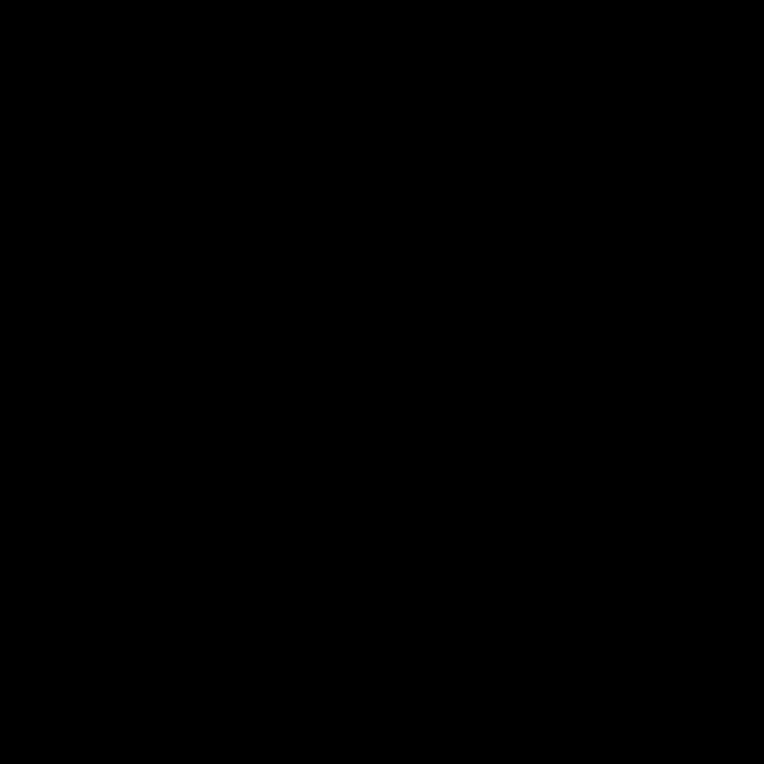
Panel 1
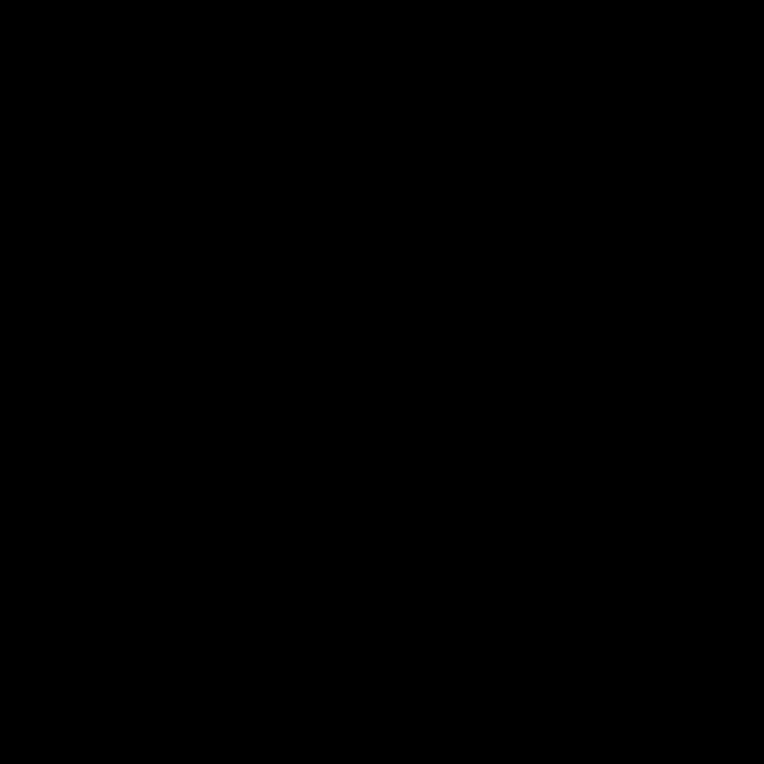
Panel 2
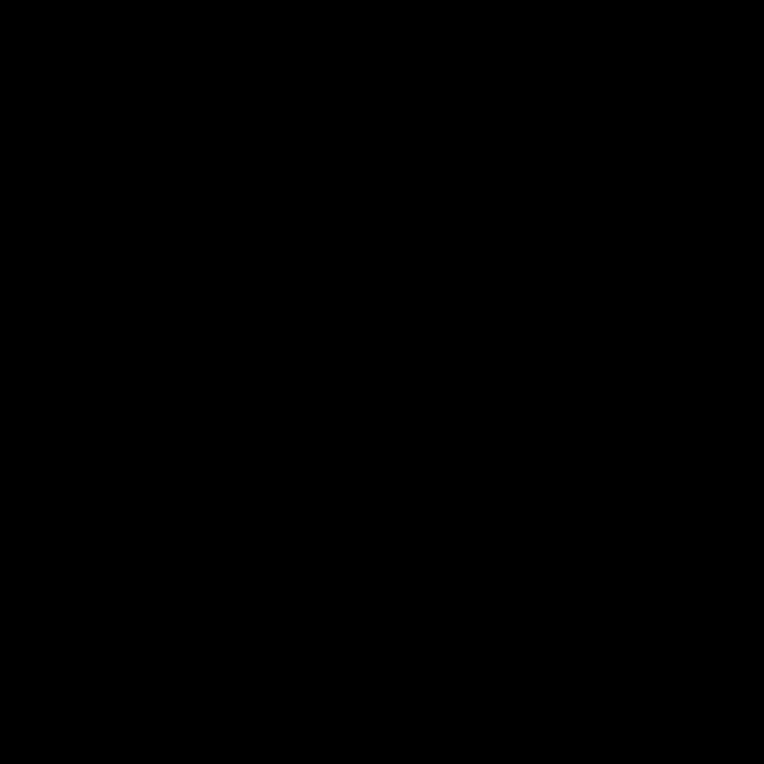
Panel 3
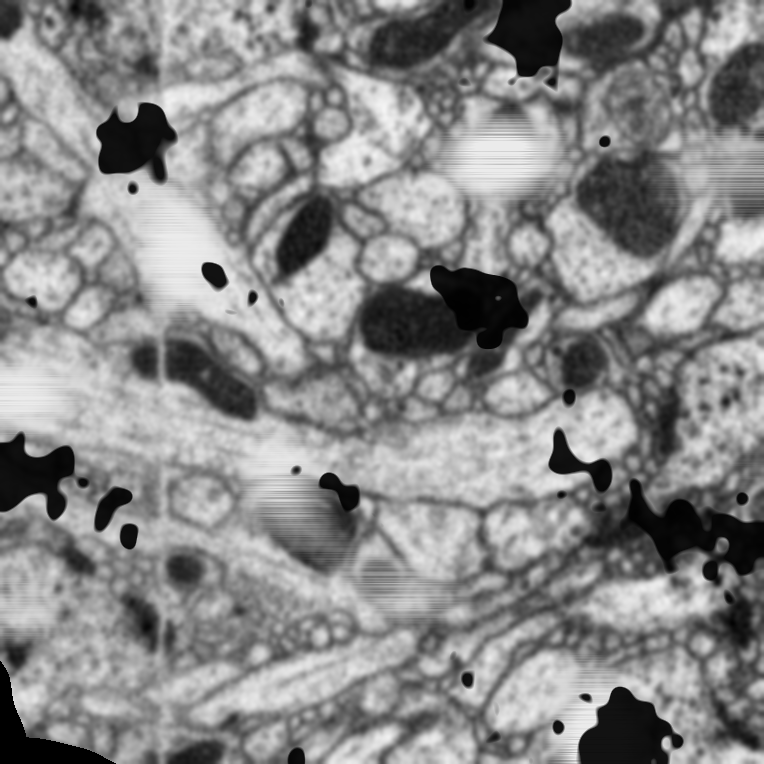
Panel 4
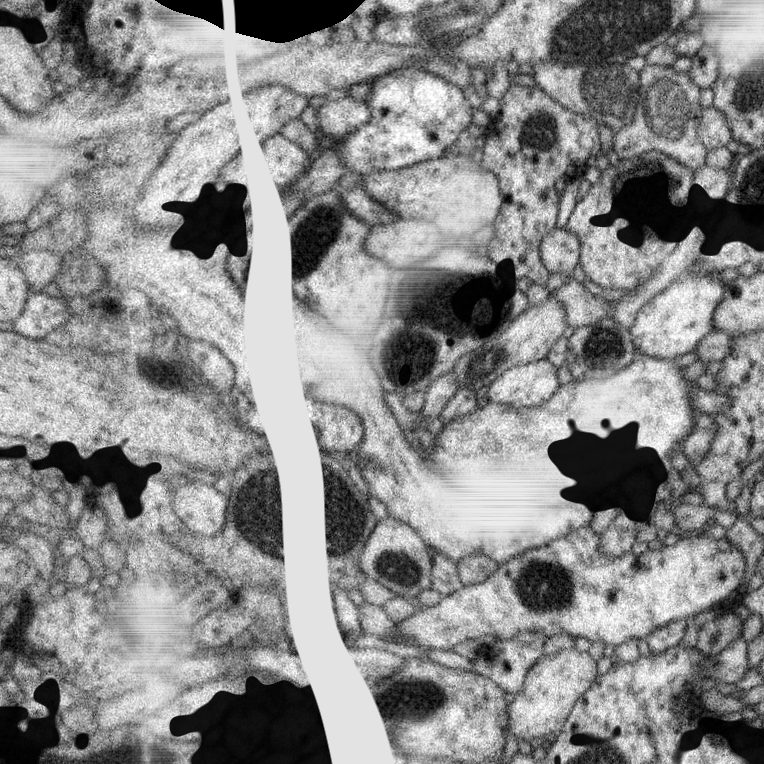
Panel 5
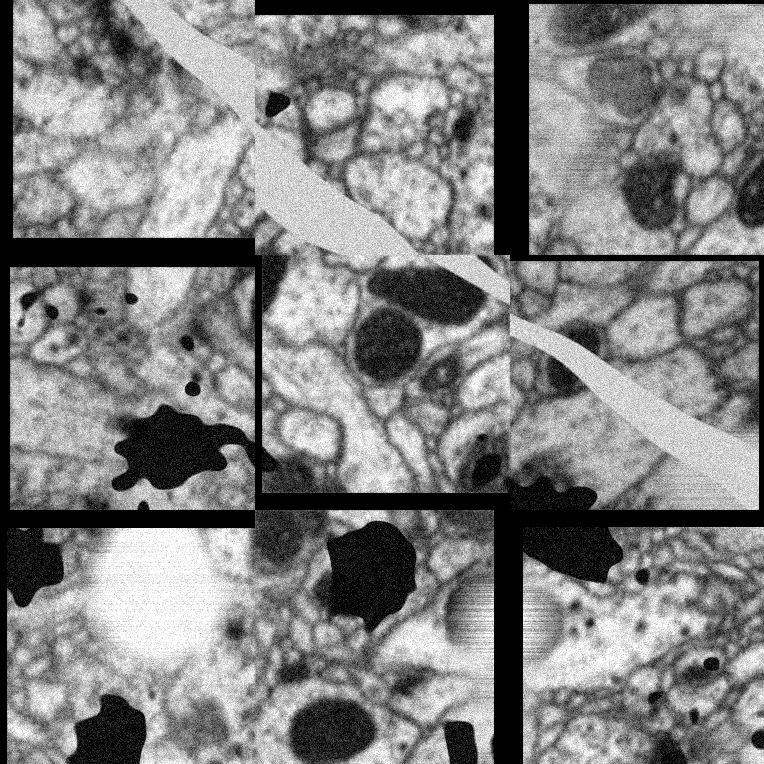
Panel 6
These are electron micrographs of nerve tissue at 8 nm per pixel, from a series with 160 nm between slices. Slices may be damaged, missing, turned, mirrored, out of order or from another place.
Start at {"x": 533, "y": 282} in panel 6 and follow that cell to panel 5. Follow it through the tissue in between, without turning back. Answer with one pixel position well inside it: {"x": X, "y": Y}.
{"x": 561, "y": 251}

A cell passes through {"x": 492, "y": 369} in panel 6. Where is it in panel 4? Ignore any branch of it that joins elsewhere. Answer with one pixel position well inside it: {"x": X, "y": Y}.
{"x": 520, "y": 393}

